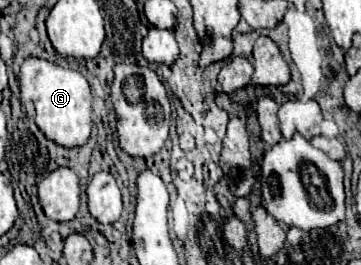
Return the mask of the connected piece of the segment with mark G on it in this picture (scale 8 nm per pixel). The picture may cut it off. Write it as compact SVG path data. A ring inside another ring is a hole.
M26 59L20 67L20 101L26 109L32 109L34 113L34 123L38 129L54 143L62 147L80 147L88 141L90 131L92 131L92 95L90 95L90 85L84 75L72 69L58 67L54 63L48 63L44 59Z

